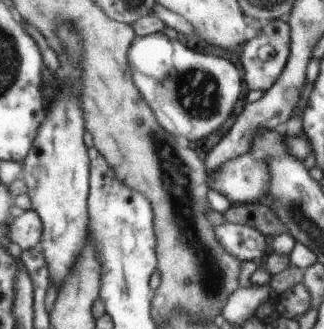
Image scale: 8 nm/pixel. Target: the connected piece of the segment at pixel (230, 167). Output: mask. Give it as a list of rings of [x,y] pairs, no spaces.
[[[252,150],[222,162],[222,166],[208,176],[212,176],[209,190],[222,194],[231,205],[258,203],[271,185],[268,162],[261,153]]]

